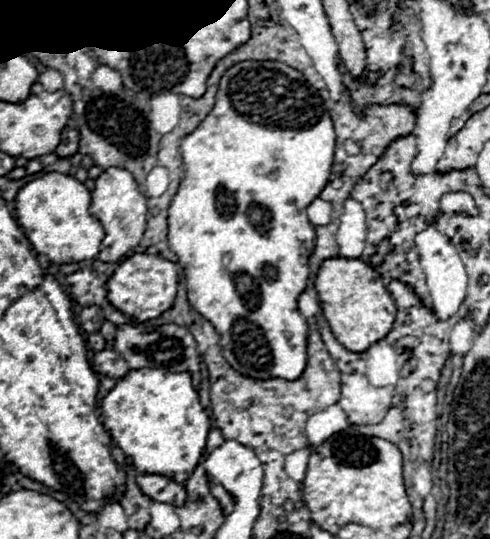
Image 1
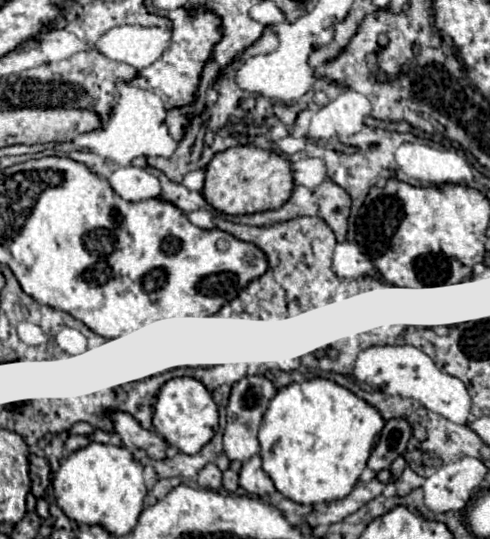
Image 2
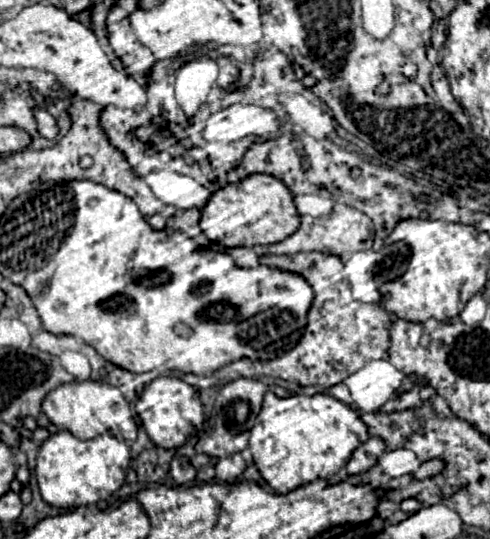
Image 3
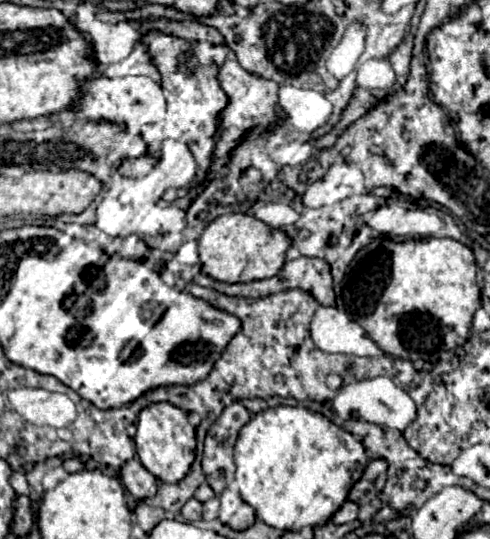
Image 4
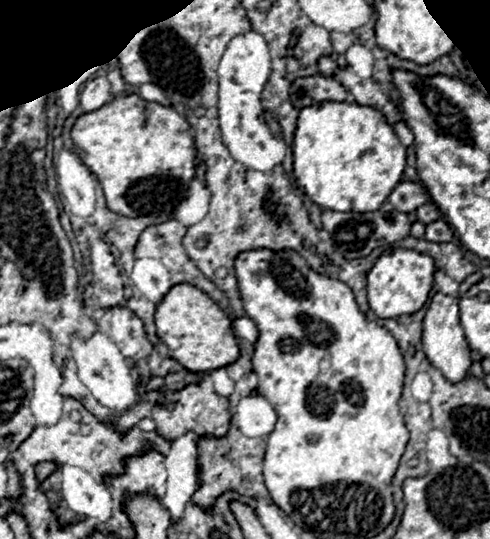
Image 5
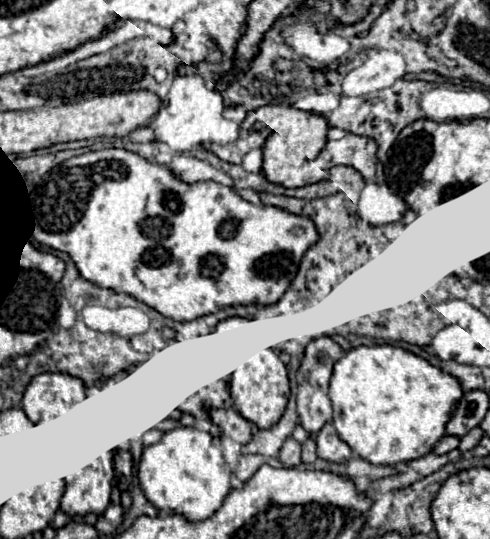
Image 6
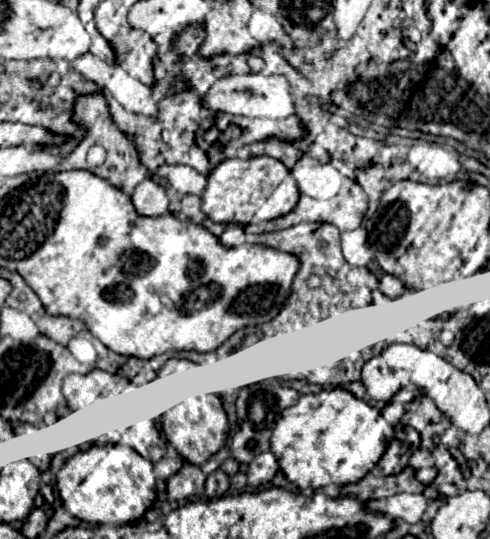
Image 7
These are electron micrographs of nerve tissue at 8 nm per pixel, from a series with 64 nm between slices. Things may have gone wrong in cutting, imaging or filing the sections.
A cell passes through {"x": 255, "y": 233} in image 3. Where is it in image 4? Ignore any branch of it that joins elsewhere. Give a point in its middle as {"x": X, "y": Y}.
{"x": 234, "y": 248}

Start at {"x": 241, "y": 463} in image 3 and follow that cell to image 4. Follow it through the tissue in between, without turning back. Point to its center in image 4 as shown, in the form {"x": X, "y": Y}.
{"x": 234, "y": 513}

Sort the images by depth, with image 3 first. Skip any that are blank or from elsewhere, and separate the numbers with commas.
3, 1, 7, 5, 2, 6, 4

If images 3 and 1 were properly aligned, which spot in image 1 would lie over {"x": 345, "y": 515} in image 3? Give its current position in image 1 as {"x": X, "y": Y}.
{"x": 99, "y": 484}

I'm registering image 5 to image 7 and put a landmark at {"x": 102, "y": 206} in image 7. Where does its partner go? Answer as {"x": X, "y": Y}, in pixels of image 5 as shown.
{"x": 285, "y": 452}

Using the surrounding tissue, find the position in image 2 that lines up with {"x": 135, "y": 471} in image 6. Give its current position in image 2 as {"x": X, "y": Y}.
{"x": 54, "y": 485}

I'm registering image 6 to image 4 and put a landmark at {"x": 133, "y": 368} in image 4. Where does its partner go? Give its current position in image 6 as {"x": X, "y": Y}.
{"x": 208, "y": 283}

